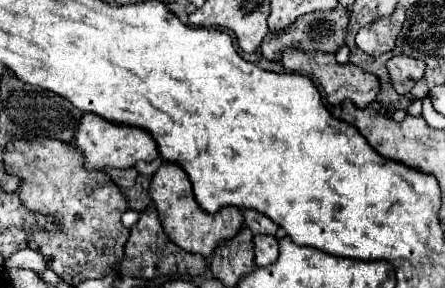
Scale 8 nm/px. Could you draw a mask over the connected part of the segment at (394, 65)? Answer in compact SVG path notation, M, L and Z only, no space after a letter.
M398 54L388 60L390 82L396 92L405 95L420 80L426 70L426 64L418 58L410 58L408 54Z

